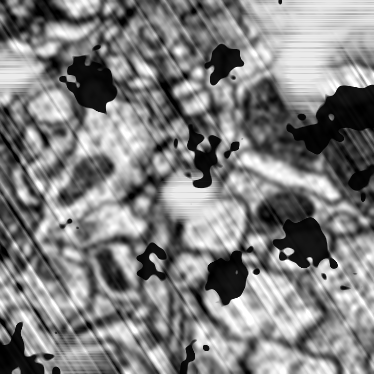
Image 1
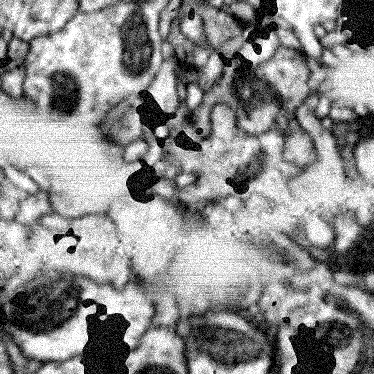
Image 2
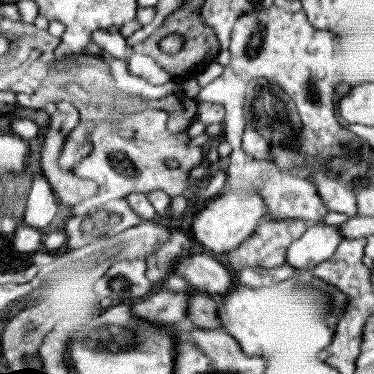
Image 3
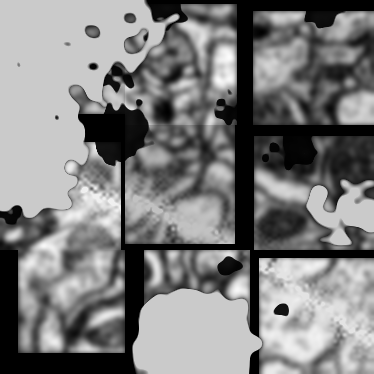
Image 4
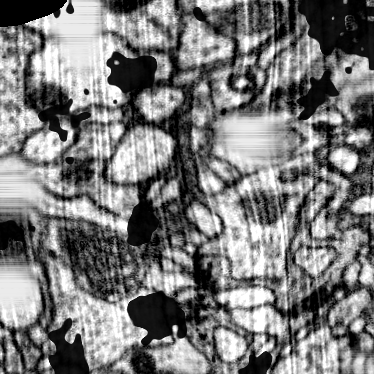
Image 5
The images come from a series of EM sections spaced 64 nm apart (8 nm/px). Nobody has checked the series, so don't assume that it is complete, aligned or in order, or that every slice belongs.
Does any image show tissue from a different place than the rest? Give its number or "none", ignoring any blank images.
none

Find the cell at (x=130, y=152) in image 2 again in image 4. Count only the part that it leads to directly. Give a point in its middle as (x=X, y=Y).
(x=286, y=191)

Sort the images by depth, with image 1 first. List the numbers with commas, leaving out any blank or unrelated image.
1, 4, 5, 3, 2

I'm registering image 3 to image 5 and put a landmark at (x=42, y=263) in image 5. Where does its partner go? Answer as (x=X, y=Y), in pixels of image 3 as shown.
(x=330, y=128)

